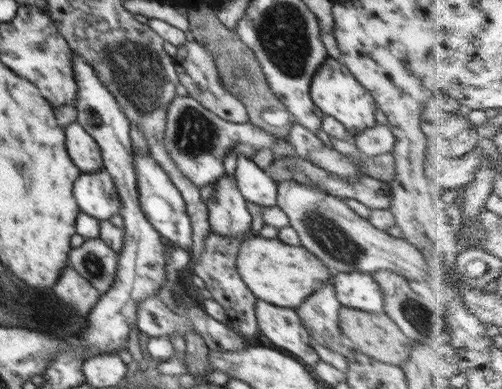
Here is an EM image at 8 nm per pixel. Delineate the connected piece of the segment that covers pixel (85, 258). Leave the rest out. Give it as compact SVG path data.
M88 238L77 248L72 249L70 266L104 294L110 290L117 275L119 255L102 239Z

